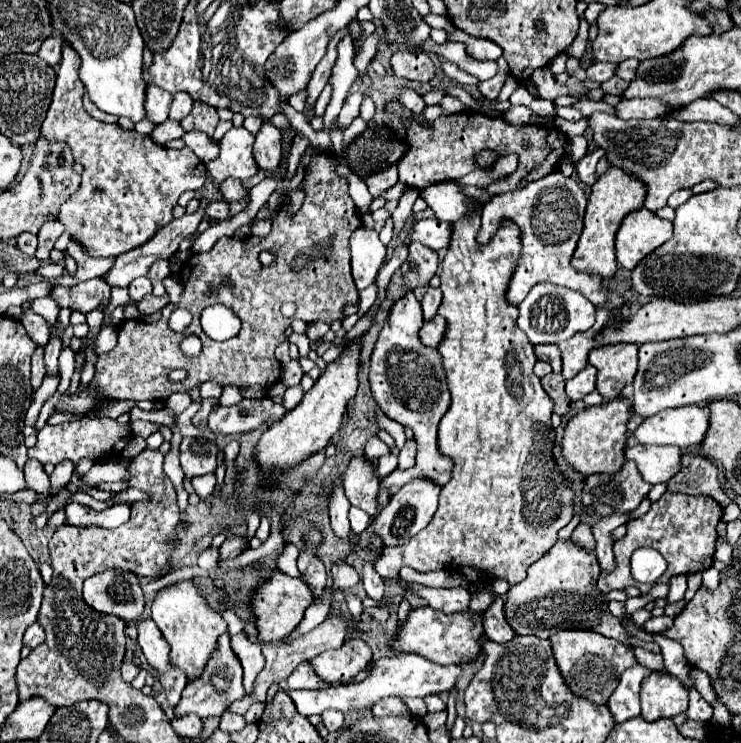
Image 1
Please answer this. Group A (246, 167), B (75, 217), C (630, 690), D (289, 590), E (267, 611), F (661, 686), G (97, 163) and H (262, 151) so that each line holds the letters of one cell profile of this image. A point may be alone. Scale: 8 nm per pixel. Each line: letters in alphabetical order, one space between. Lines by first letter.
A
B G
C
D E
F
H

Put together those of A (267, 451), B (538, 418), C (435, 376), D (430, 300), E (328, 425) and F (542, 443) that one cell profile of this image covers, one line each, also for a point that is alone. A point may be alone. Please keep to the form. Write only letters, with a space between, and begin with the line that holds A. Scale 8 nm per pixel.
A E
B F
C
D

